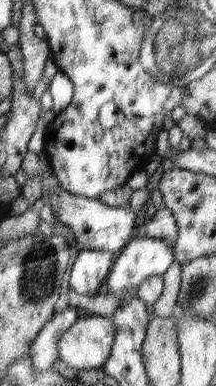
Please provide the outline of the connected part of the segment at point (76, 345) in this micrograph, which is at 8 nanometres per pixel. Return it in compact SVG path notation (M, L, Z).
M95 315L79 318L58 339L59 362L77 370L103 367L113 353L116 337L113 319Z

